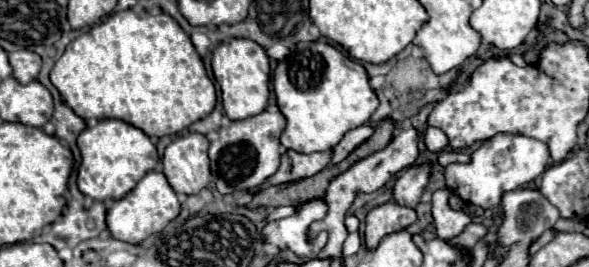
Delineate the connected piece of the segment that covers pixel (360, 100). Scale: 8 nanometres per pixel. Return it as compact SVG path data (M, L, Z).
M322 41L296 45L292 53L278 63L272 75L272 88L278 107L288 121L280 143L298 153L332 149L350 129L364 125L380 103L362 63L348 59L334 45Z

